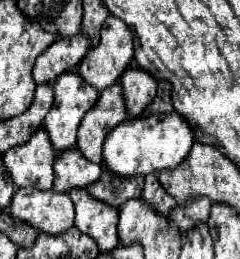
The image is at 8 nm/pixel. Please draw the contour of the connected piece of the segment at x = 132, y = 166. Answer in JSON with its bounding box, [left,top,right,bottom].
[102,114,194,176]

